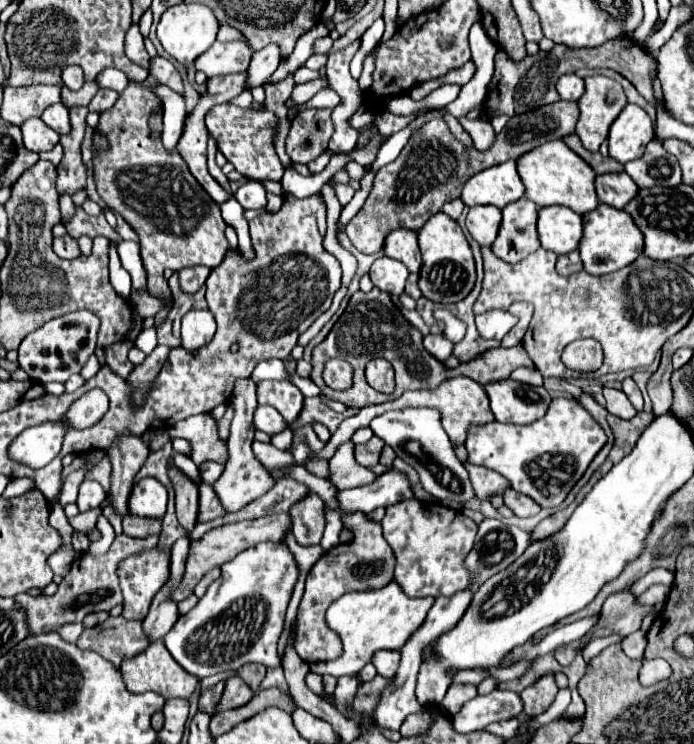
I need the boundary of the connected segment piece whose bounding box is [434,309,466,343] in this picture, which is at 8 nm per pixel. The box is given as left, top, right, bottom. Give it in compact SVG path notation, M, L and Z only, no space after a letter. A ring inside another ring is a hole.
M440 309L440 311L434 313L434 317L446 325L446 335L448 335L448 339L452 339L452 343L458 343L458 341L464 337L466 323L460 321L458 317L454 317L450 311ZM460 329L462 329L462 335L460 335Z

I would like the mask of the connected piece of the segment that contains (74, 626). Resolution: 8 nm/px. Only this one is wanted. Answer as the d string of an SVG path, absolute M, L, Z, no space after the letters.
M70 623L70 625L64 625L58 633L60 633L60 637L64 639L64 641L70 641L70 643L76 643L78 641L78 637L82 635L82 631L84 631L86 627L84 627L84 623Z

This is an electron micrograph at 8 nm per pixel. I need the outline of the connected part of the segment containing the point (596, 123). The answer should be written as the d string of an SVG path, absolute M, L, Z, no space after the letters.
M594 75L586 77L586 93L578 101L580 119L576 135L588 151L598 151L608 137L608 129L626 105L624 89L618 81Z

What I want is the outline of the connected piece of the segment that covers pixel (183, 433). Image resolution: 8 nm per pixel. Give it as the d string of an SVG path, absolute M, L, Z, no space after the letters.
M194 415L184 421L178 421L170 429L170 437L184 437L192 441L192 461L200 465L202 461L218 461L226 463L228 451L226 451L226 441L220 439L218 435L218 425L210 415Z

